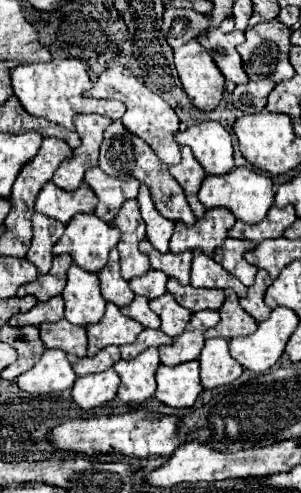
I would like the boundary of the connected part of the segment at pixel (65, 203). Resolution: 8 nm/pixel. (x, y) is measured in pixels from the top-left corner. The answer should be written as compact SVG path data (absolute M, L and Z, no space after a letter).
M48 182L36 198L36 212L68 224L76 214L90 214L96 208L96 194L82 184L76 192L64 192Z

